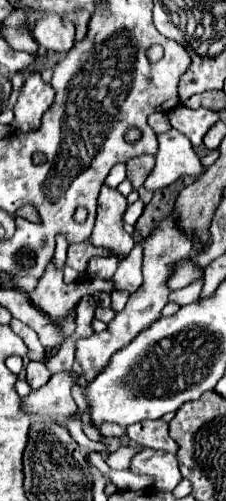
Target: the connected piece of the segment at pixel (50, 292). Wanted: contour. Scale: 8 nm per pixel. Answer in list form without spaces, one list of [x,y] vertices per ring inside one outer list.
[[[48,265],[46,273],[38,281],[38,287],[28,295],[30,301],[56,323],[68,317],[70,311],[76,309],[80,297],[82,297],[82,285],[66,285],[62,281],[62,271],[54,265]]]

